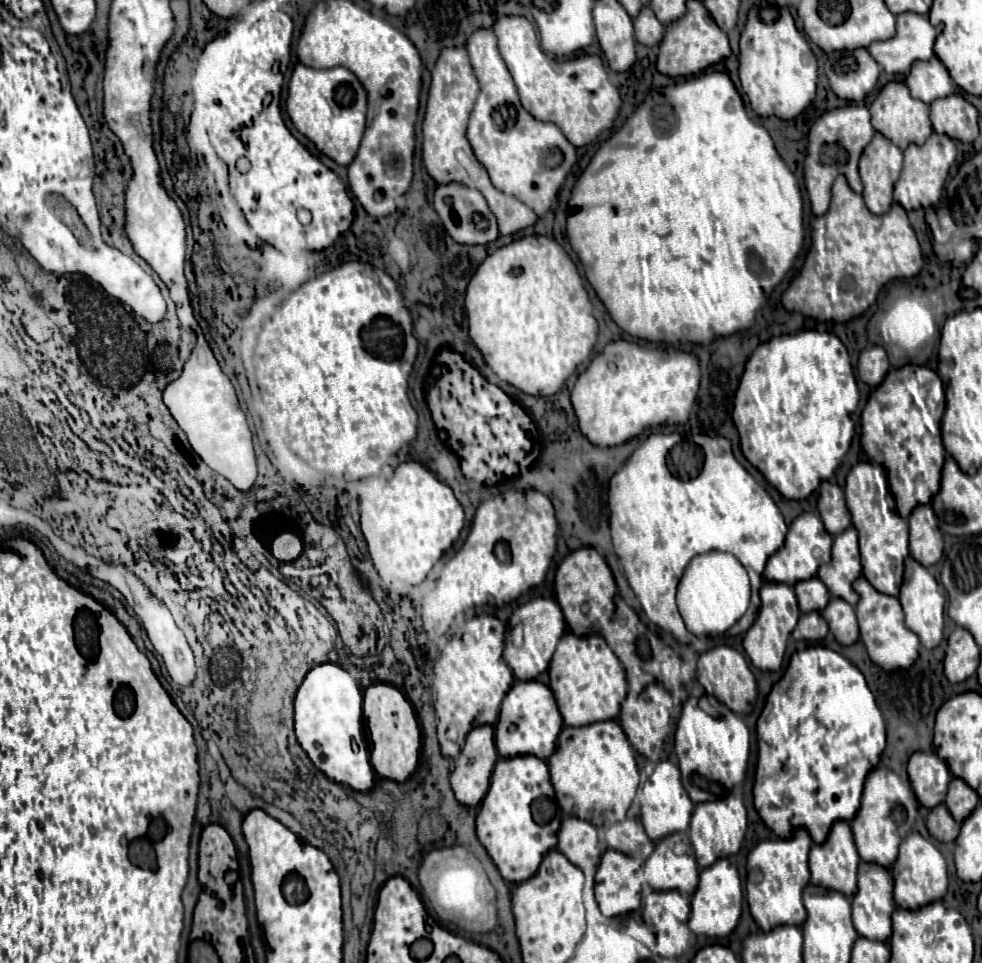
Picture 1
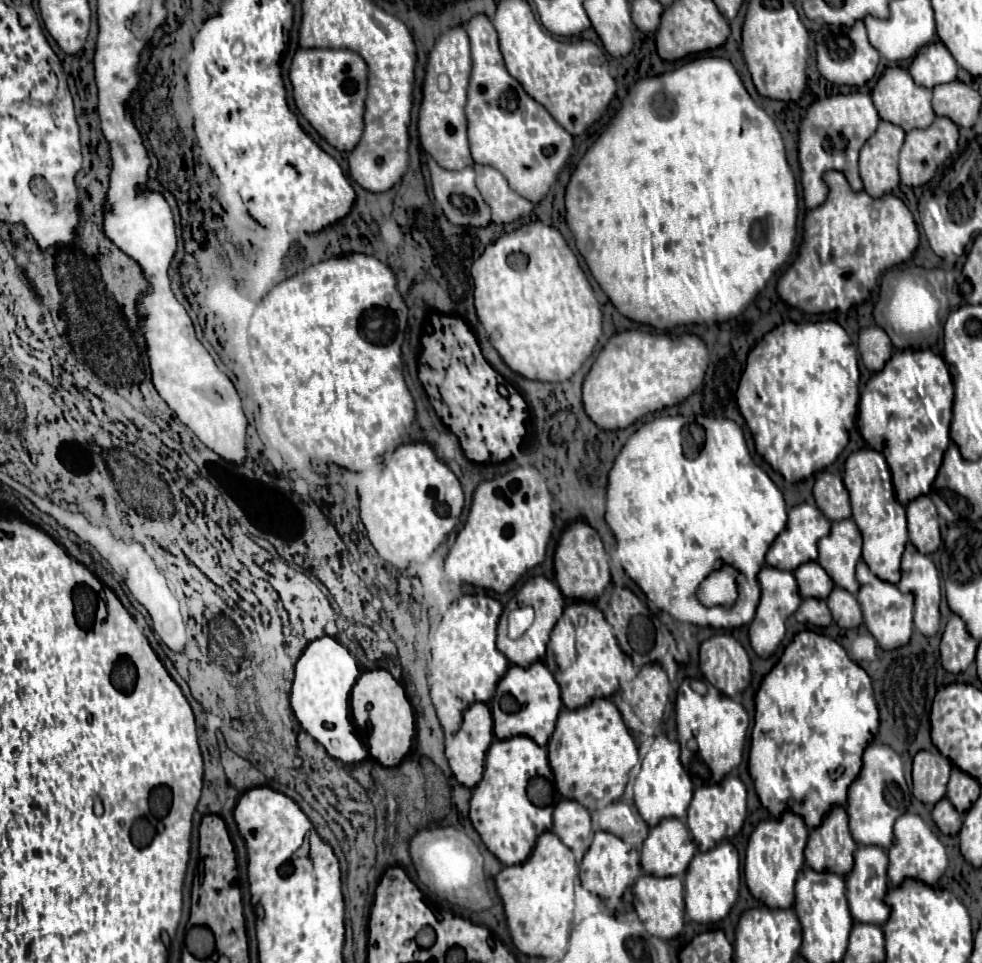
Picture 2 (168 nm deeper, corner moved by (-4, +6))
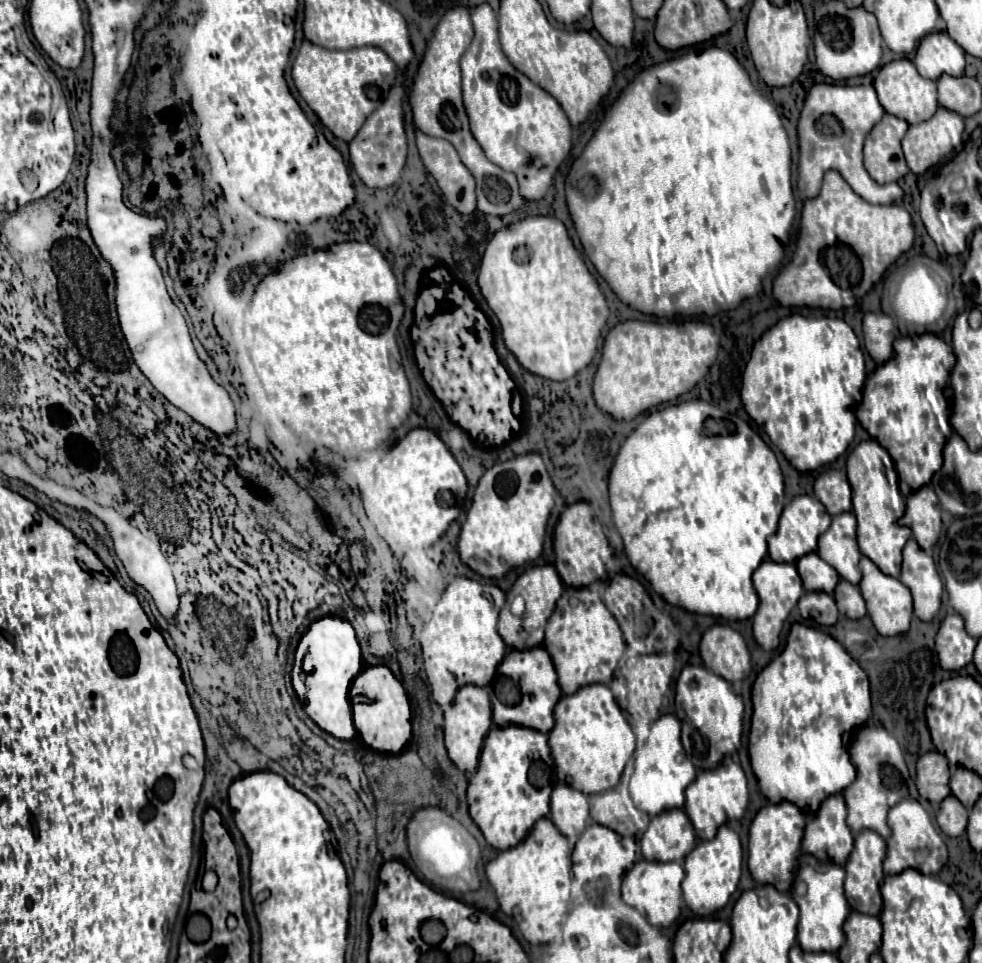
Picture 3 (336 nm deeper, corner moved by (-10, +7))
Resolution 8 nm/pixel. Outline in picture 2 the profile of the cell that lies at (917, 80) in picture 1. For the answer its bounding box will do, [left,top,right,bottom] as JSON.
[908,41,958,89]

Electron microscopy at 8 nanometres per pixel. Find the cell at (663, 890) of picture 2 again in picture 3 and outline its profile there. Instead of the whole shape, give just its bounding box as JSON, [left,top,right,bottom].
[622,860,684,928]

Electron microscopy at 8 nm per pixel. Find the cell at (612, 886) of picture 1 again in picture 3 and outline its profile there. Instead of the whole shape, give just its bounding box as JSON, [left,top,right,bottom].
[572,824,638,882]

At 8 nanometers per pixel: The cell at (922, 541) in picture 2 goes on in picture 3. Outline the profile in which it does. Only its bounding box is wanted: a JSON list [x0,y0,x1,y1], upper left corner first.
[900,486,942,550]

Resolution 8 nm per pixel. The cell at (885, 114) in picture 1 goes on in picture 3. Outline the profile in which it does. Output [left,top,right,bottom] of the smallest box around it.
[874,58,938,124]

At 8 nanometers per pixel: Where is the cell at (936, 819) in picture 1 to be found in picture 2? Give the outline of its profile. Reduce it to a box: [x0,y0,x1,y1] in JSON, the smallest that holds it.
[932,797,962,835]

